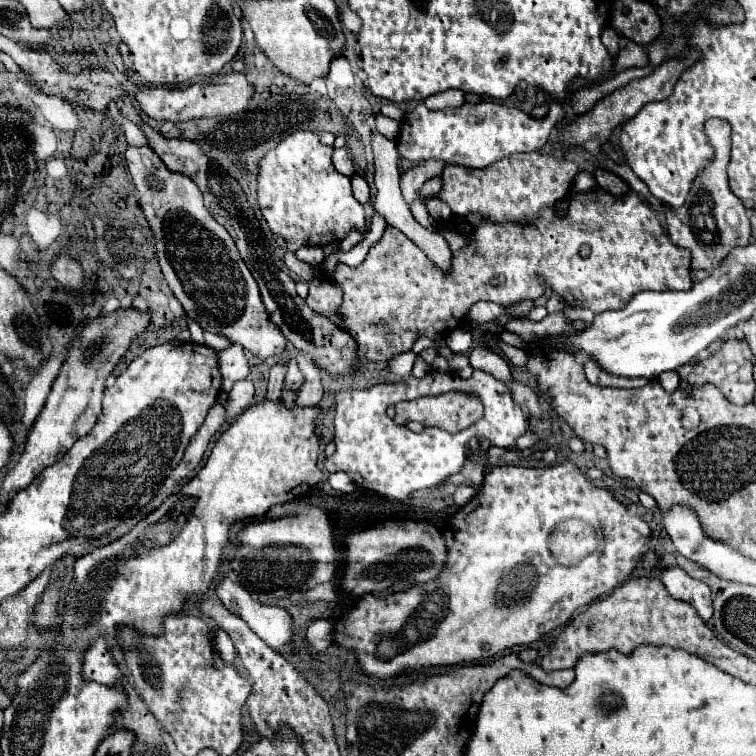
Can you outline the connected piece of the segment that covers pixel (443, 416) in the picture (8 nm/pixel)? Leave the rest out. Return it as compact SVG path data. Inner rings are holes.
M444 393L436 397L418 397L414 401L396 403L398 425L408 421L424 423L426 427L438 427L444 431L462 431L482 417L482 403L474 395Z

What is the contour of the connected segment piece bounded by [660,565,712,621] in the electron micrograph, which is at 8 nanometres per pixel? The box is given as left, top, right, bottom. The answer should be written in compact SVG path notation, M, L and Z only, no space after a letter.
M678 565L664 569L660 579L662 579L664 587L668 589L668 593L672 597L688 601L704 621L708 621L712 617L712 597L710 597L710 587L708 585L692 579Z

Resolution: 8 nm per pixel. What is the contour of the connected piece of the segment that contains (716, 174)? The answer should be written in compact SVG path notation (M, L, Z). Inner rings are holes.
M708 119L704 131L714 147L714 161L708 163L704 173L692 183L686 203L674 209L678 221L666 221L666 225L672 243L692 253L692 269L712 271L734 247L744 247L750 243L750 221L742 201L730 191L726 179L726 167L730 157L730 131L732 131L728 121ZM700 241L714 241L714 243L704 245Z

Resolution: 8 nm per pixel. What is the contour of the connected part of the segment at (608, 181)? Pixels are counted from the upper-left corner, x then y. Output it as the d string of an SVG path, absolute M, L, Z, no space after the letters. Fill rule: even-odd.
M598 169L598 171L594 173L594 177L596 177L598 185L600 185L602 189L610 191L612 195L624 195L624 193L628 193L626 181L622 181L622 179L616 177L614 173L608 173L608 171L604 171L604 169Z

